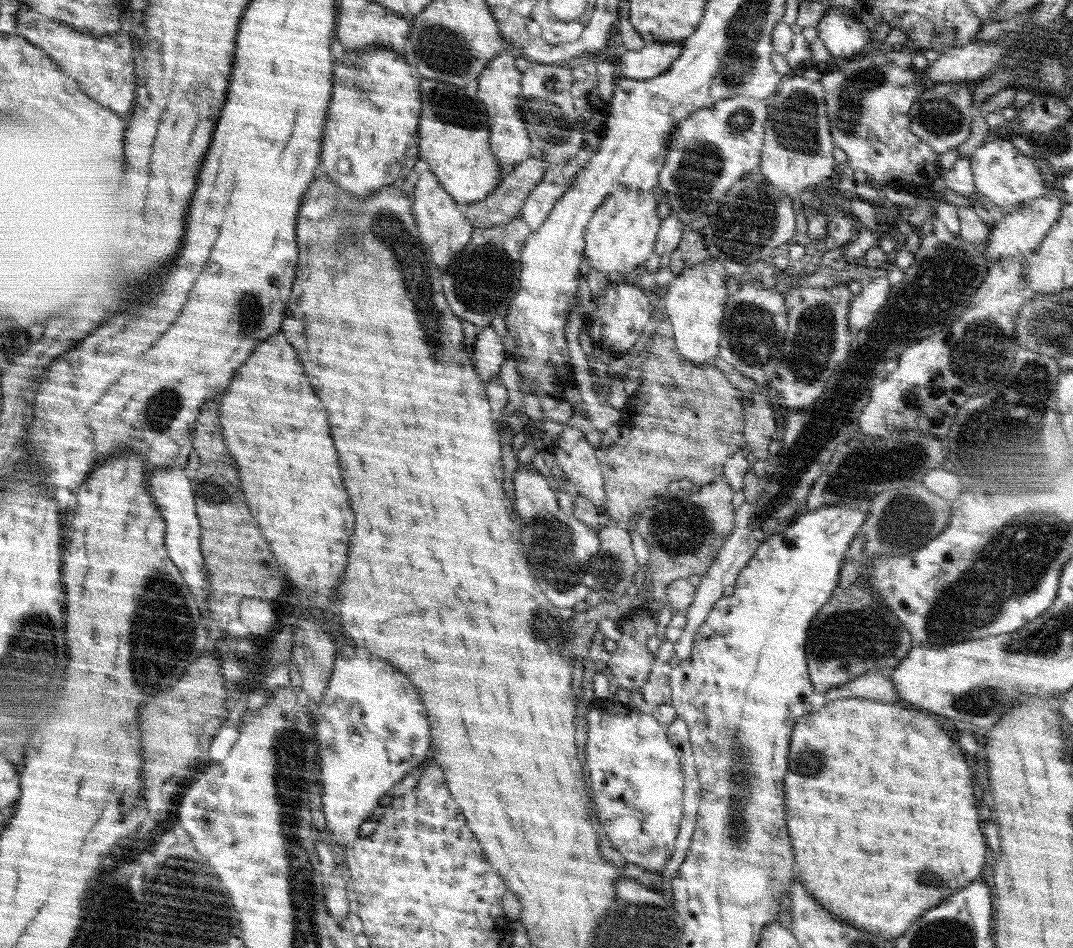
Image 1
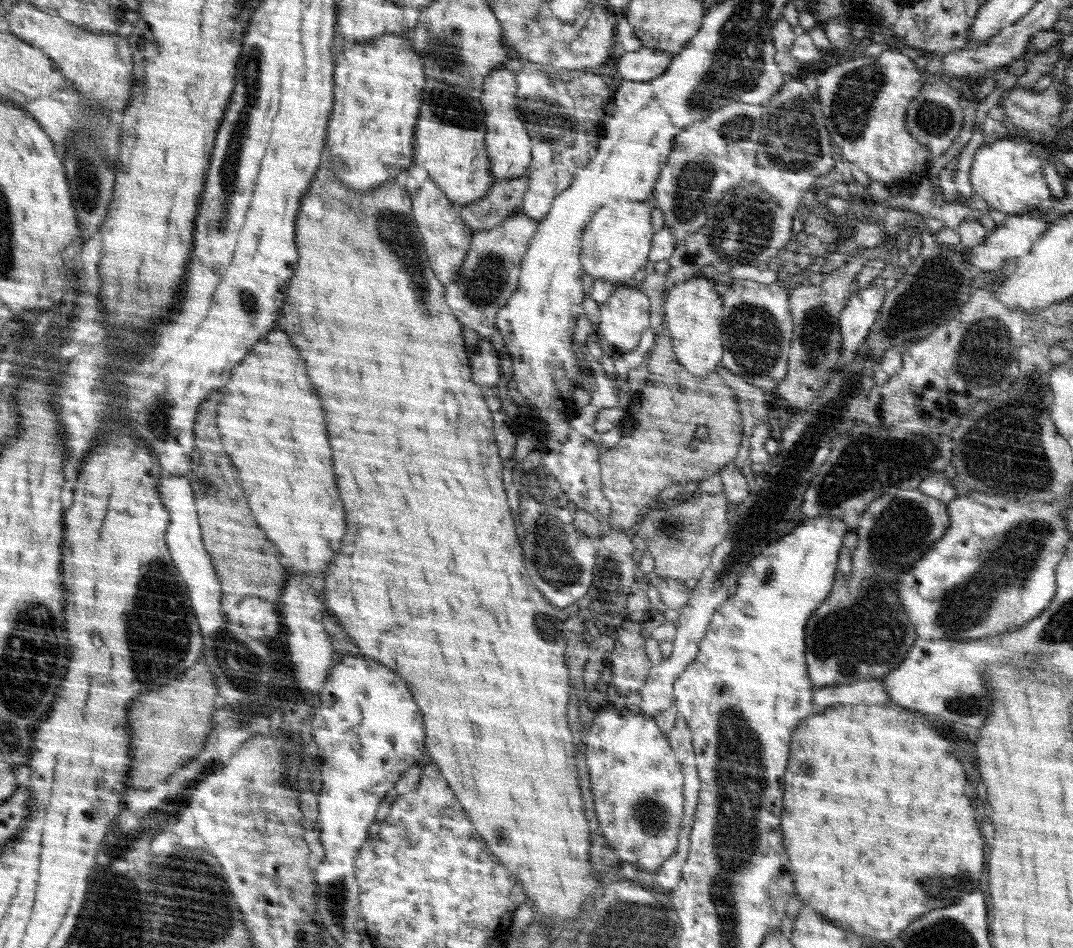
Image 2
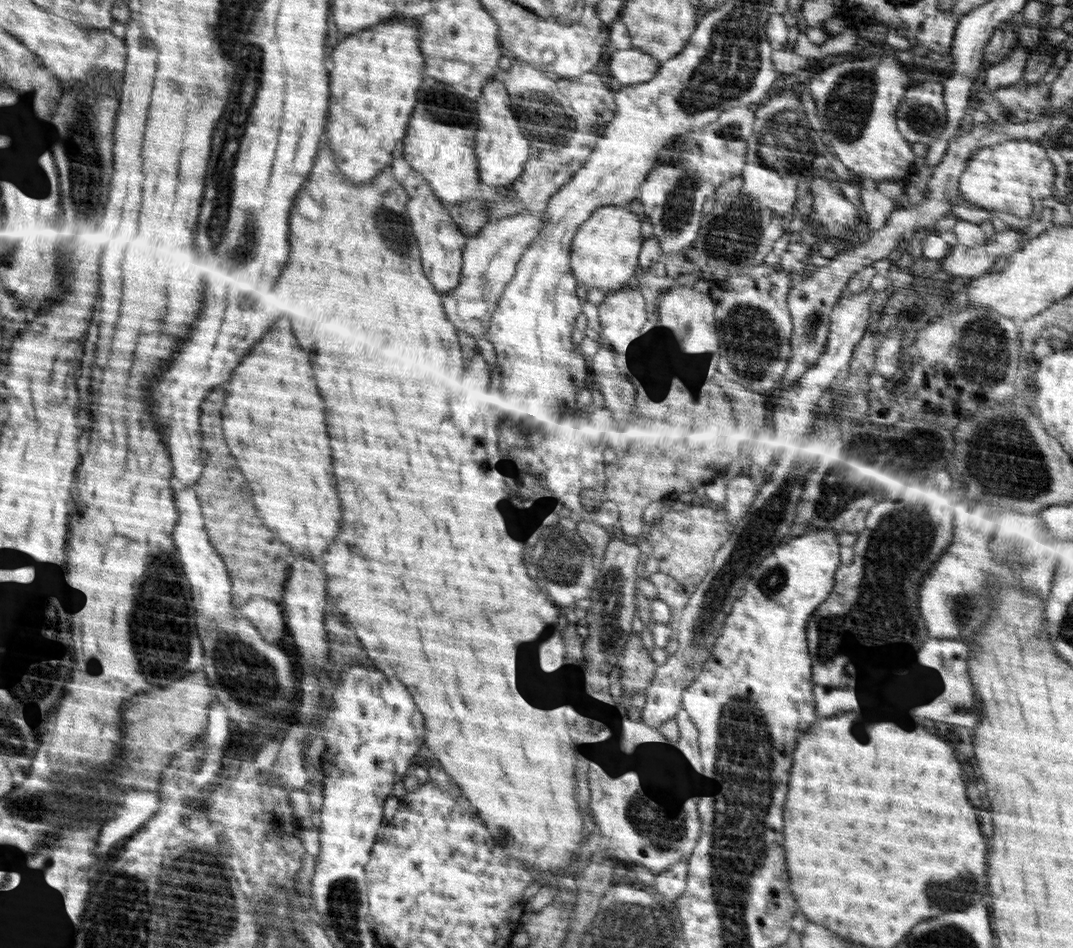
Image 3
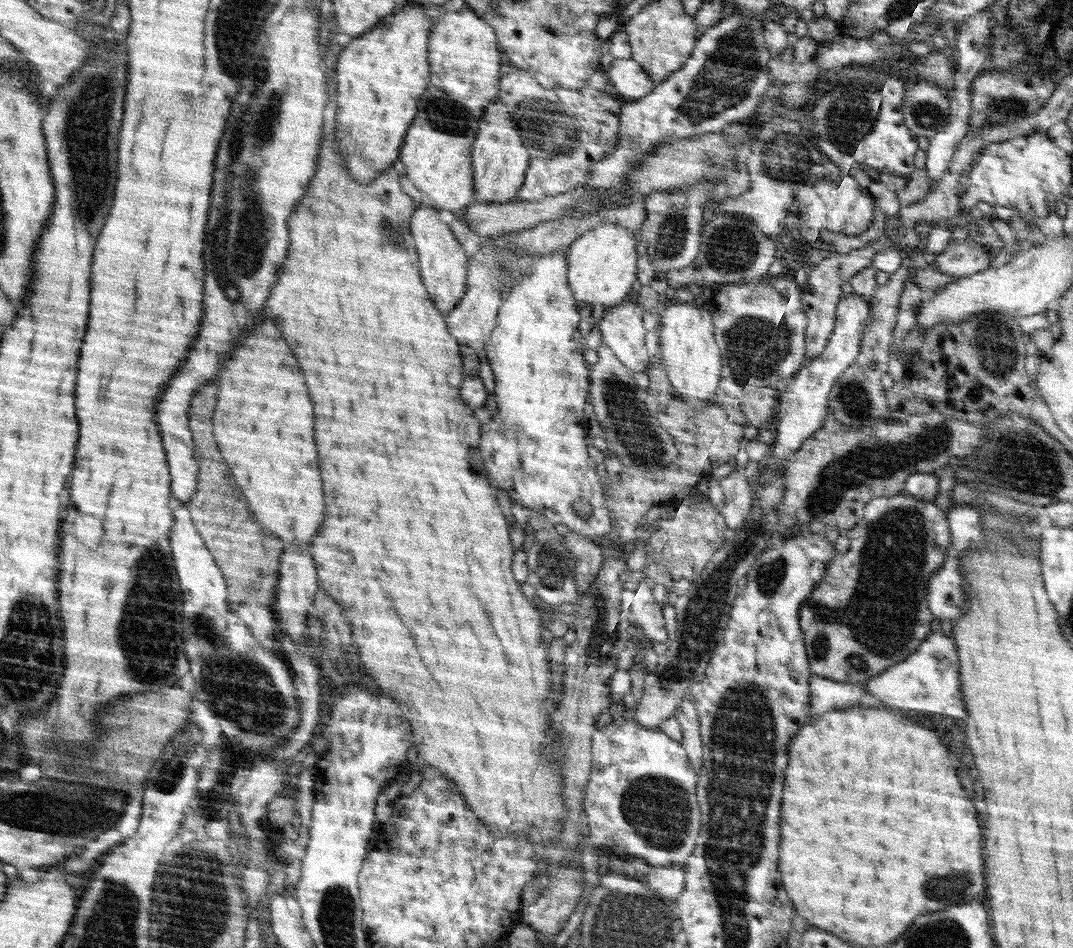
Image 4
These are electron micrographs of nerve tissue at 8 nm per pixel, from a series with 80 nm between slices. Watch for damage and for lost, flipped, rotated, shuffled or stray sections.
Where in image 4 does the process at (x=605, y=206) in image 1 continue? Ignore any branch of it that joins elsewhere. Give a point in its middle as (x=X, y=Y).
(x=602, y=264)

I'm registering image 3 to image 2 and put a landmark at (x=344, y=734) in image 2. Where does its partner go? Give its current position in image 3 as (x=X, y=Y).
(x=349, y=736)

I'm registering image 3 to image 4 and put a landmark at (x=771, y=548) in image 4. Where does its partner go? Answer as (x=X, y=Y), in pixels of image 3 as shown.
(x=772, y=558)

